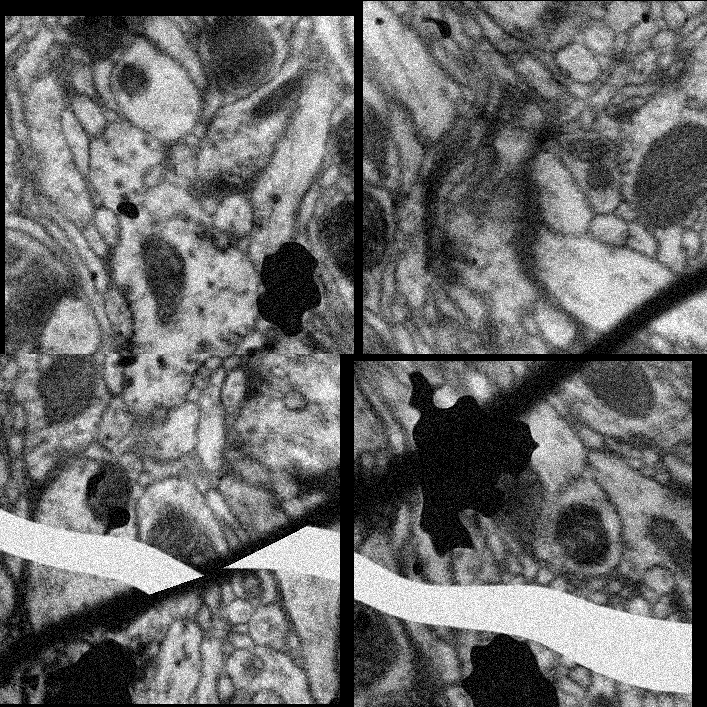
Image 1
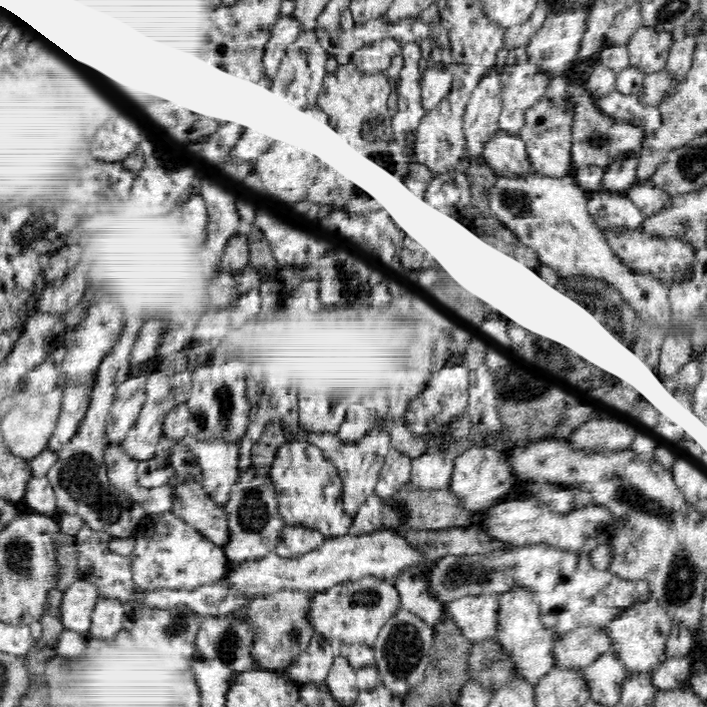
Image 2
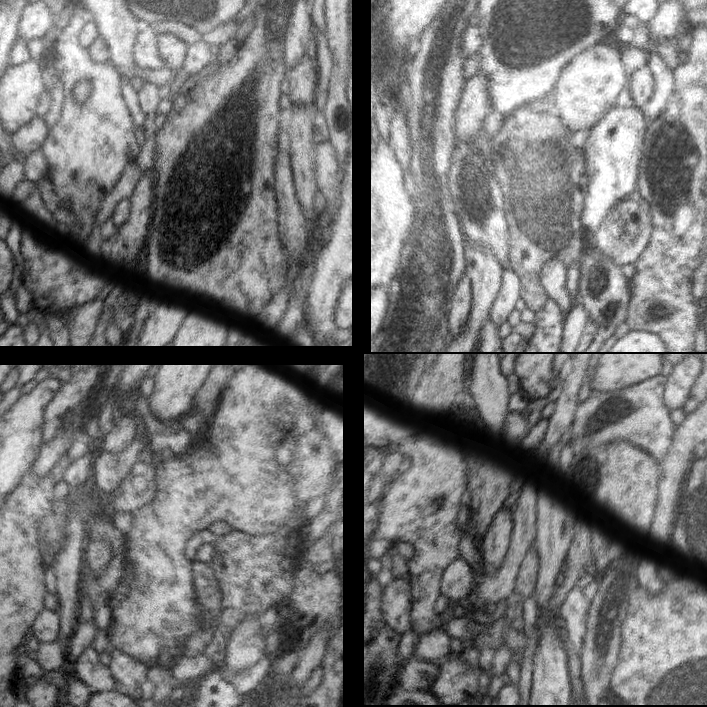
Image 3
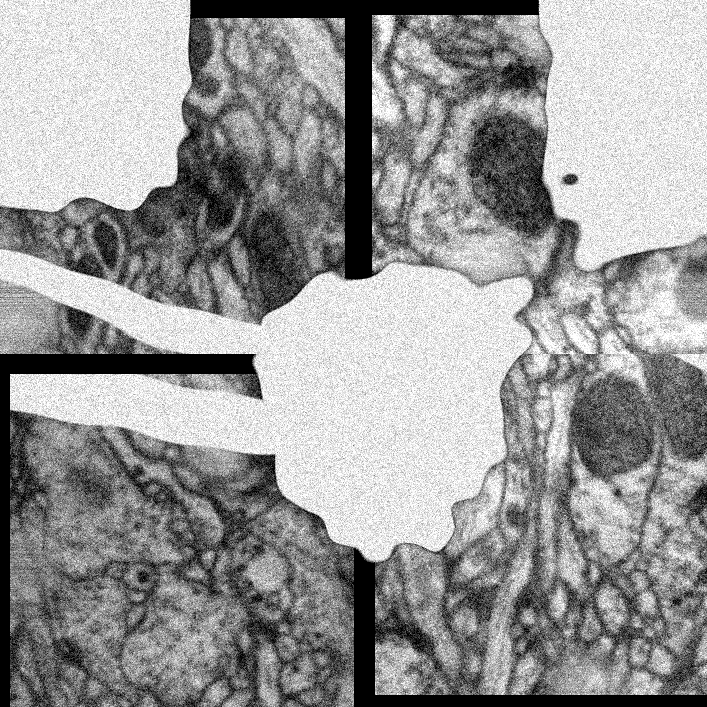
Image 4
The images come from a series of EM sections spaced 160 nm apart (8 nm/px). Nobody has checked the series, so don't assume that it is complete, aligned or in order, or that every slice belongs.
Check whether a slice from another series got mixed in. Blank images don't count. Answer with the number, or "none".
2

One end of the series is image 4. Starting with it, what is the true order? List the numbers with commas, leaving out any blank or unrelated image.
4, 3, 1

